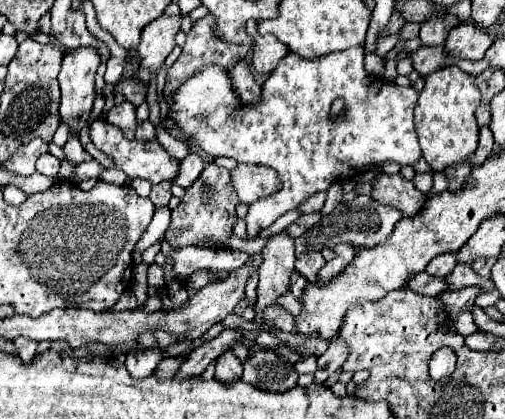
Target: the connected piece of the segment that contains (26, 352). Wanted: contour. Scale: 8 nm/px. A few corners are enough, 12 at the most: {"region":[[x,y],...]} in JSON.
{"region":[[25,340],[17,344],[23,362],[31,362],[35,356],[35,342]]}

